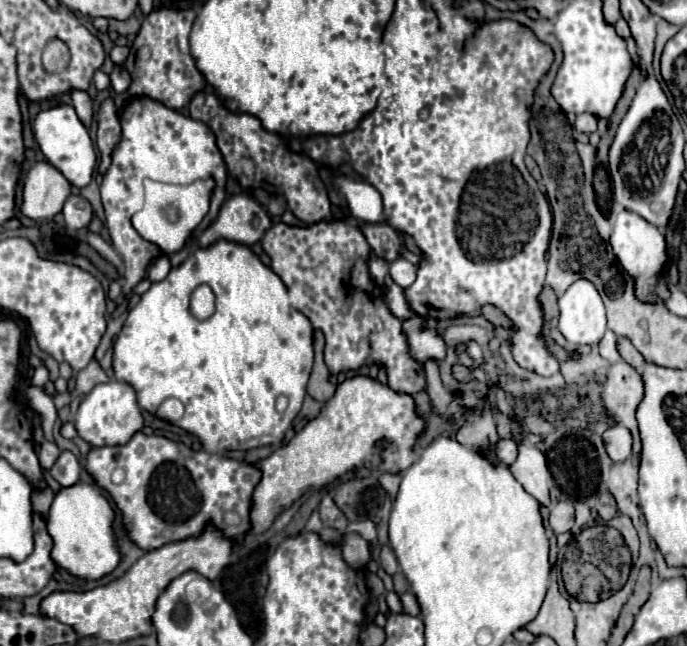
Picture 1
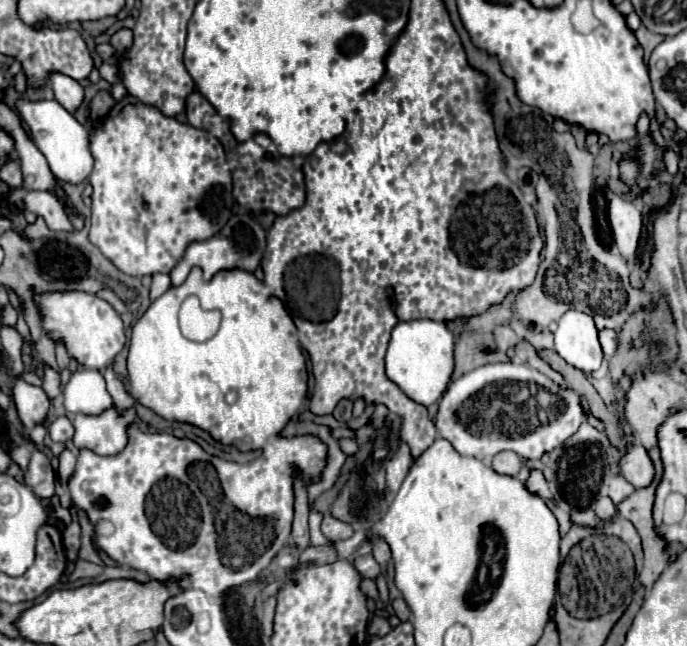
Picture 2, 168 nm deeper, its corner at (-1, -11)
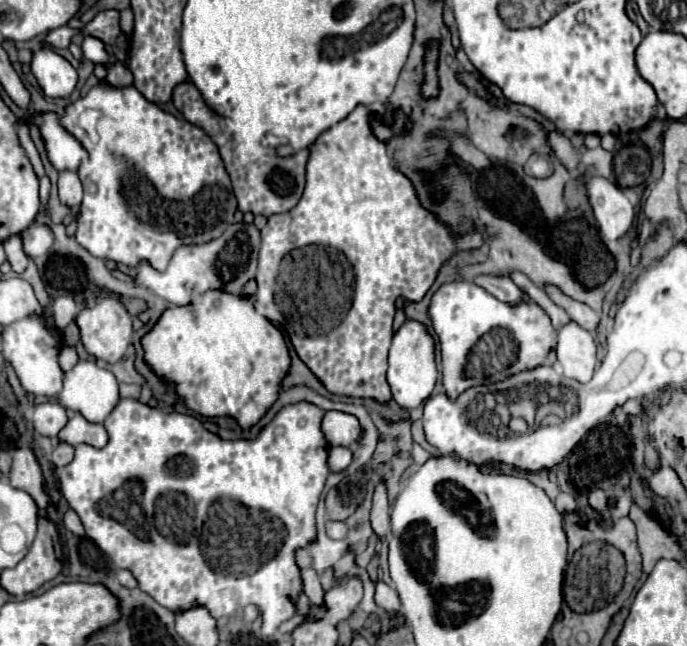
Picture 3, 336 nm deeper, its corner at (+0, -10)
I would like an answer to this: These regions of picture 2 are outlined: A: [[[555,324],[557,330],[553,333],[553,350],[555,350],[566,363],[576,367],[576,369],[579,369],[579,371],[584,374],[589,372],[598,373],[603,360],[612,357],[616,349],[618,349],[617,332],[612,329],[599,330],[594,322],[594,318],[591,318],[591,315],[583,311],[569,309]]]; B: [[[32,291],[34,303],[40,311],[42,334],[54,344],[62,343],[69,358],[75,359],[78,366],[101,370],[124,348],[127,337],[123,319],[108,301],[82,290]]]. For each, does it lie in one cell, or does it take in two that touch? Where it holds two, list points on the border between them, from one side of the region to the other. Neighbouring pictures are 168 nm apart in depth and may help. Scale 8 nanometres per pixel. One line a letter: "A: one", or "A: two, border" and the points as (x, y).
A: two, border (599, 330), (599, 345), (604, 358)
B: one

